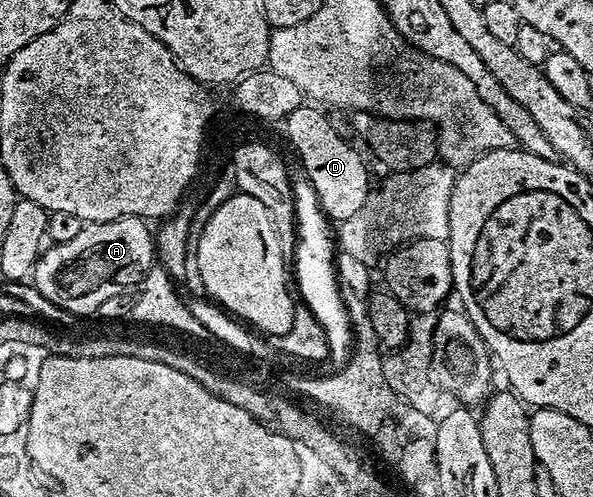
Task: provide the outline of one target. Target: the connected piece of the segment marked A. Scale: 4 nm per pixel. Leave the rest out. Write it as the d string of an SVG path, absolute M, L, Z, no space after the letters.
M138 216L84 223L77 238L51 244L40 252L33 269L36 290L49 303L67 312L94 313L101 305L104 297L102 288L106 284L113 283L119 276L123 283L120 285L134 285L153 267L157 253L152 229L147 229L147 224L146 219Z

